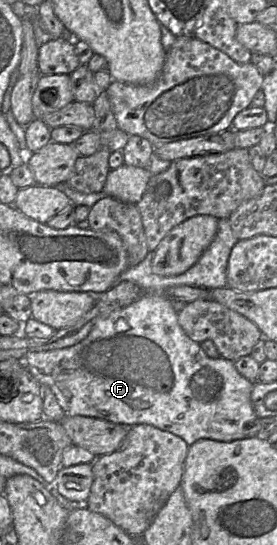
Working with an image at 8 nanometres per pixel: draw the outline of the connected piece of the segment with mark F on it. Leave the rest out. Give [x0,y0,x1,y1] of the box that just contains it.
[24,219,257,446]

